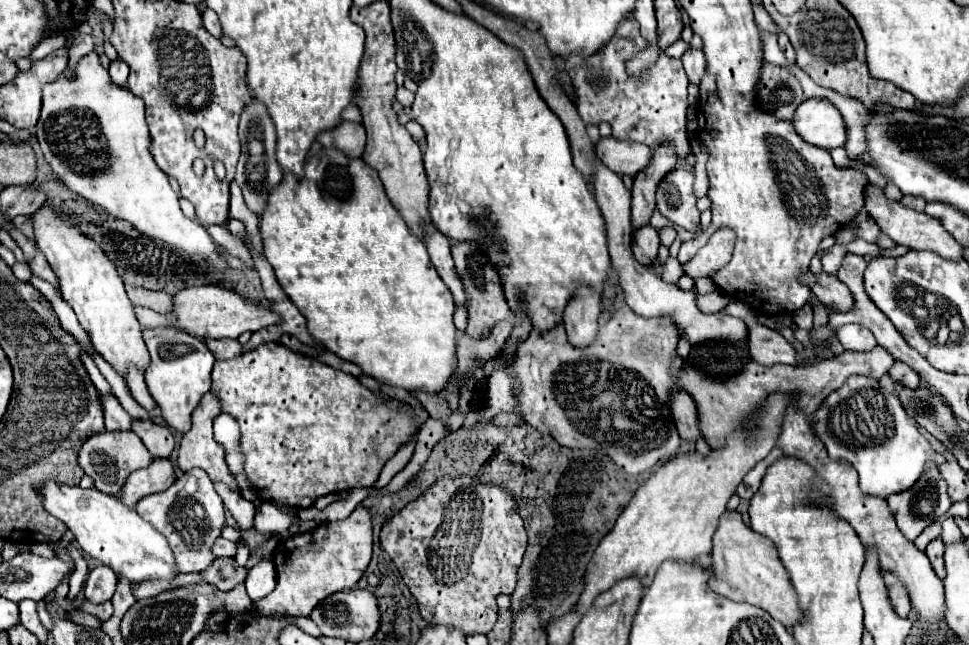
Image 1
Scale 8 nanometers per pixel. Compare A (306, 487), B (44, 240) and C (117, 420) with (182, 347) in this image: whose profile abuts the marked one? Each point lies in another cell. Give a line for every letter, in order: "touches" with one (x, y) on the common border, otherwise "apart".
A: touches (211, 375)
B: touches (147, 351)
C: apart

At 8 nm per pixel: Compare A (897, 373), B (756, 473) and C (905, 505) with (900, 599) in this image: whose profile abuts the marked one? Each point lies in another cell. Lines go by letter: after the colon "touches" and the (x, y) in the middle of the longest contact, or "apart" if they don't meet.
A: apart
B: apart
C: apart

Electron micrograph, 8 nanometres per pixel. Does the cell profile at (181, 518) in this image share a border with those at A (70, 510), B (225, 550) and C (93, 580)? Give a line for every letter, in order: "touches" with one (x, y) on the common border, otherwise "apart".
A: touches (162, 534)
B: touches (211, 548)
C: apart

